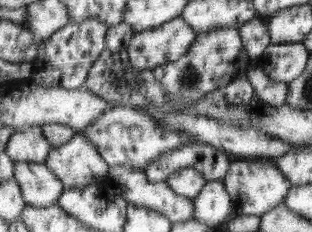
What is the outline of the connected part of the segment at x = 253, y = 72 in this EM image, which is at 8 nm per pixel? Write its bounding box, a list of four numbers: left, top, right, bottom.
[245,63,288,107]

